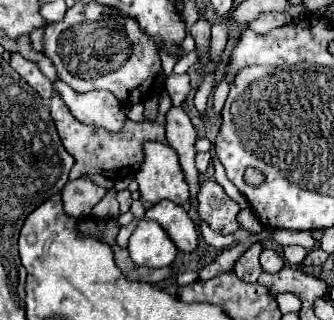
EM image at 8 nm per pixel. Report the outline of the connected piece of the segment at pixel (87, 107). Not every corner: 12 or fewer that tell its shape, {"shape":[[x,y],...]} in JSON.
{"shape":[[54,89],[78,121],[122,131],[126,107],[110,91]]}

